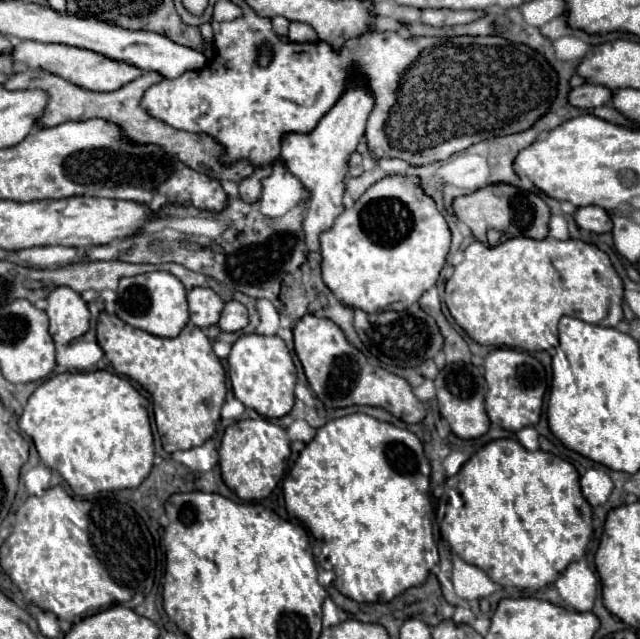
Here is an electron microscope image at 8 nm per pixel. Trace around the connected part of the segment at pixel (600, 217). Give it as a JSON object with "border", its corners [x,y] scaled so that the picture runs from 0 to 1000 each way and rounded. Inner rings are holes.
{"border":[[[908,324],[898,333],[898,346],[908,358],[923,362],[923,365],[952,365],[958,358],[958,349],[952,343],[952,336],[939,327],[939,324]]]}

